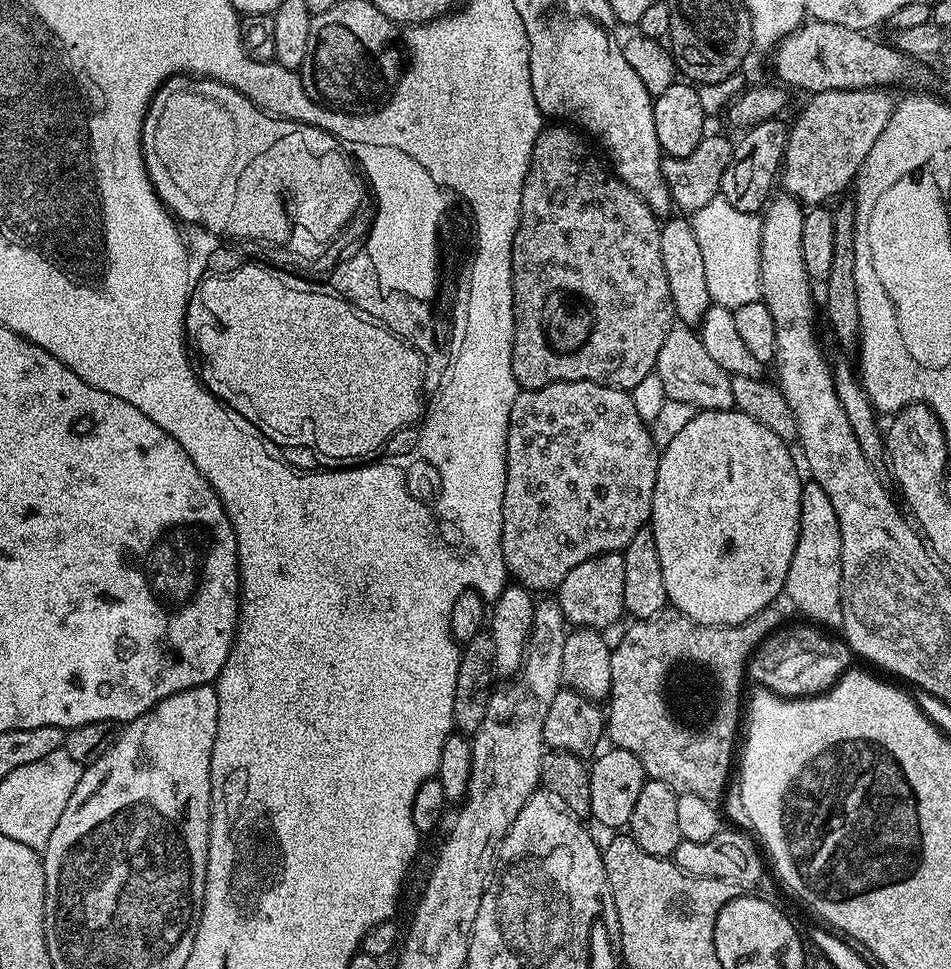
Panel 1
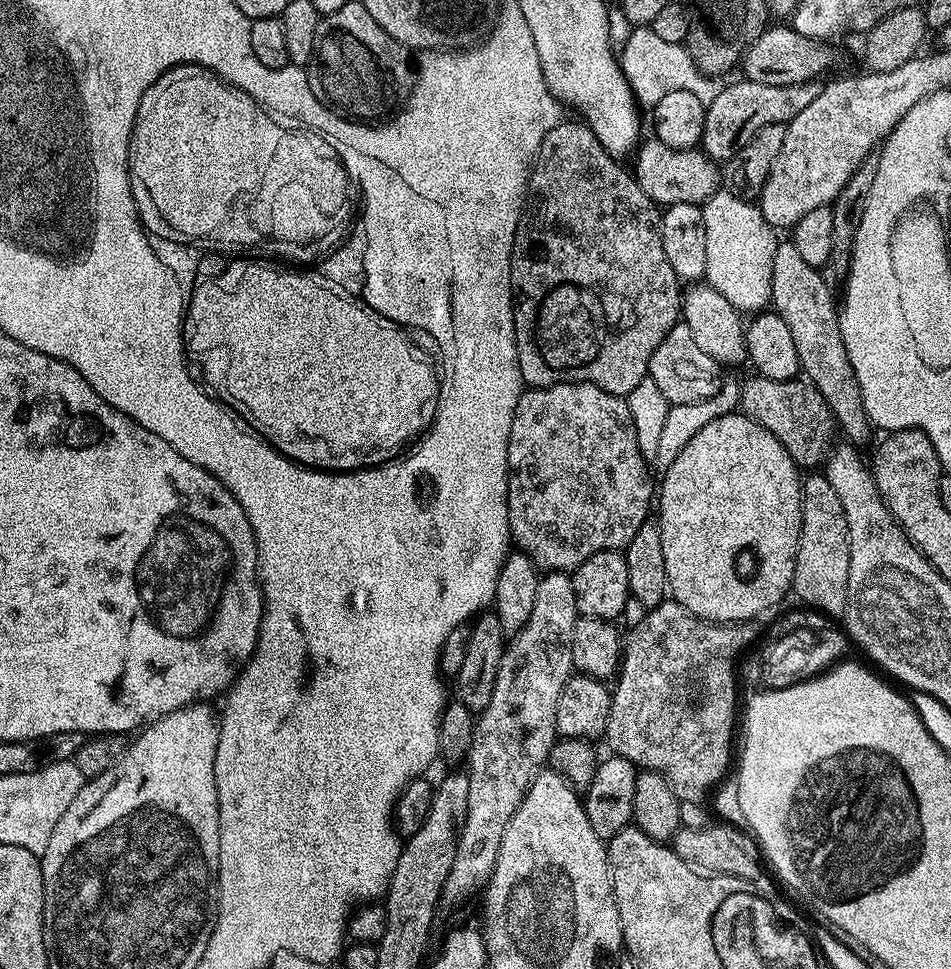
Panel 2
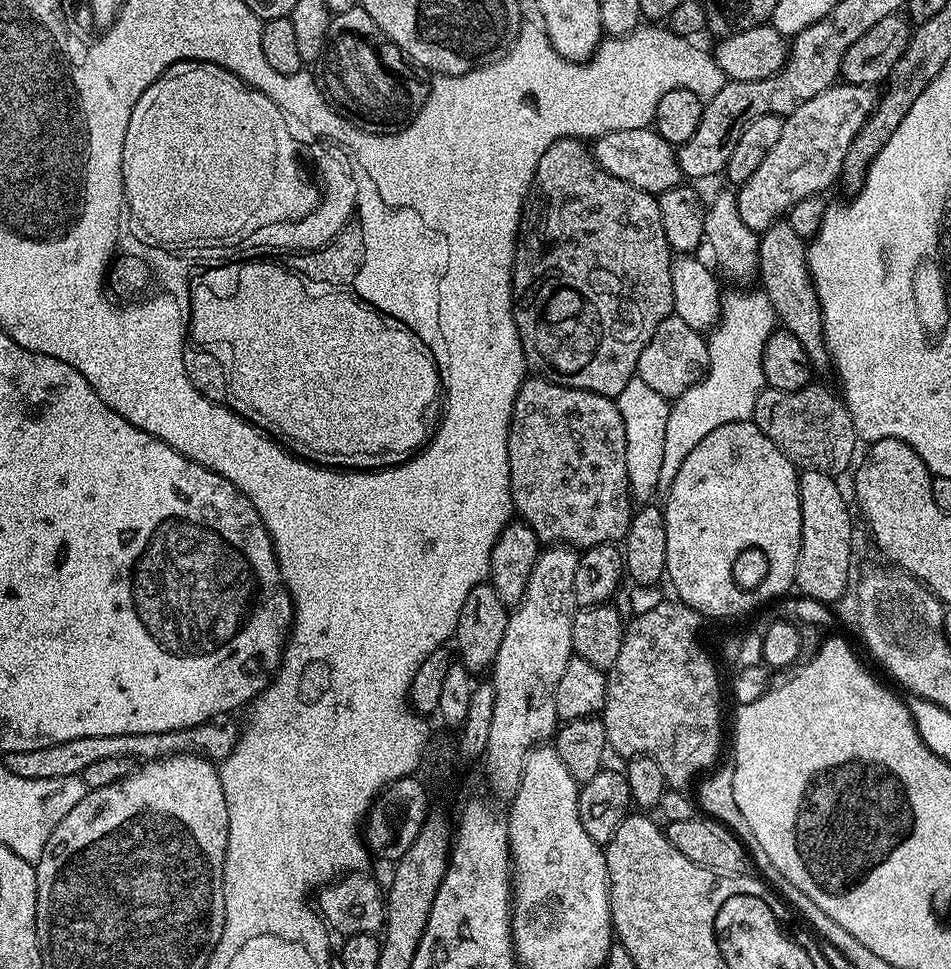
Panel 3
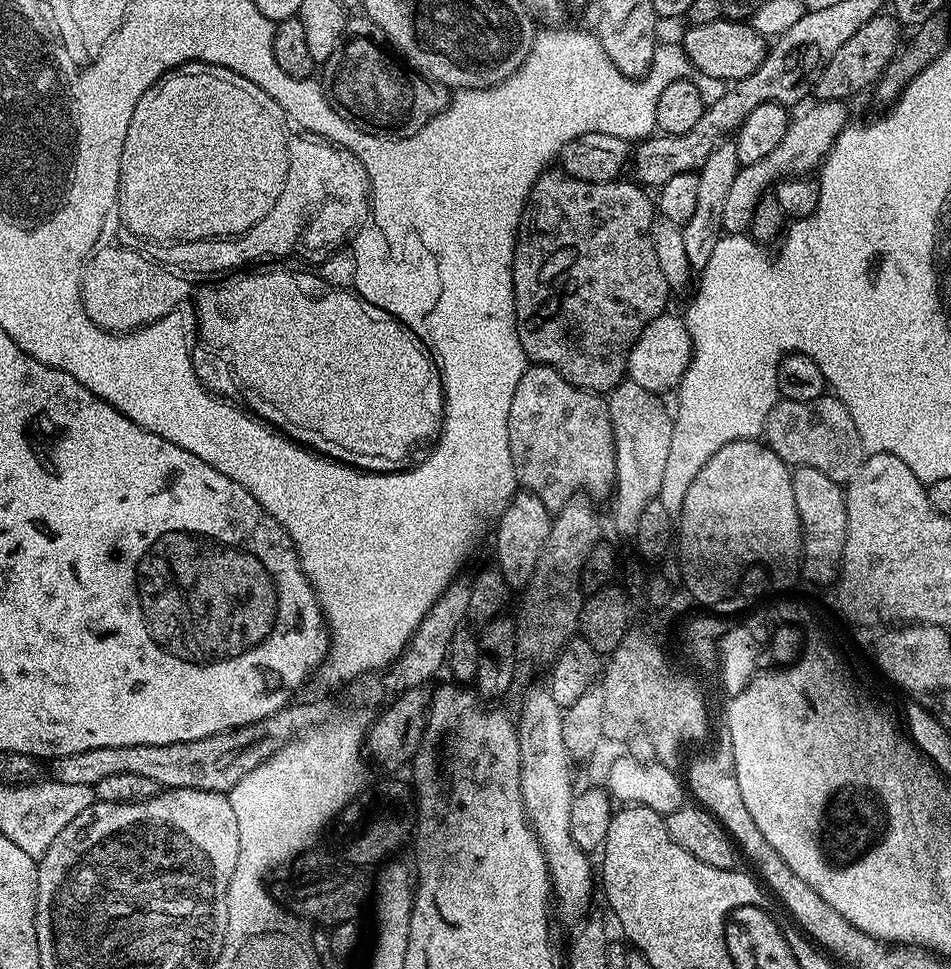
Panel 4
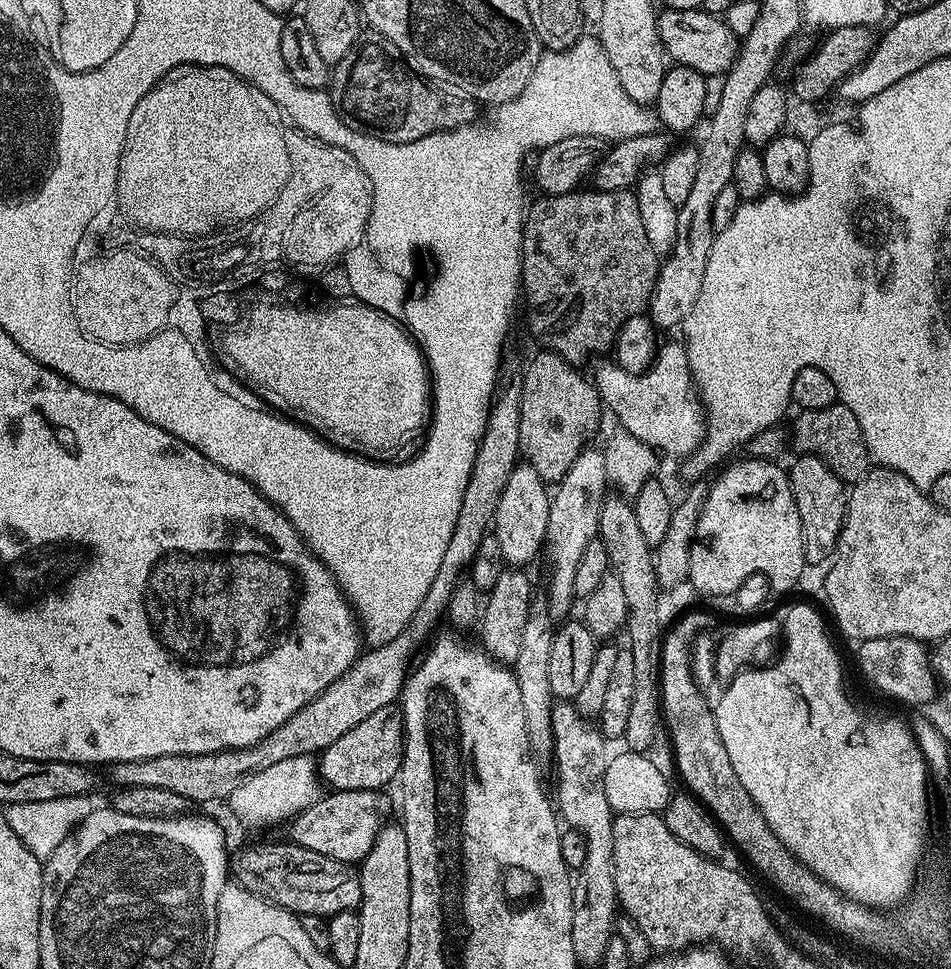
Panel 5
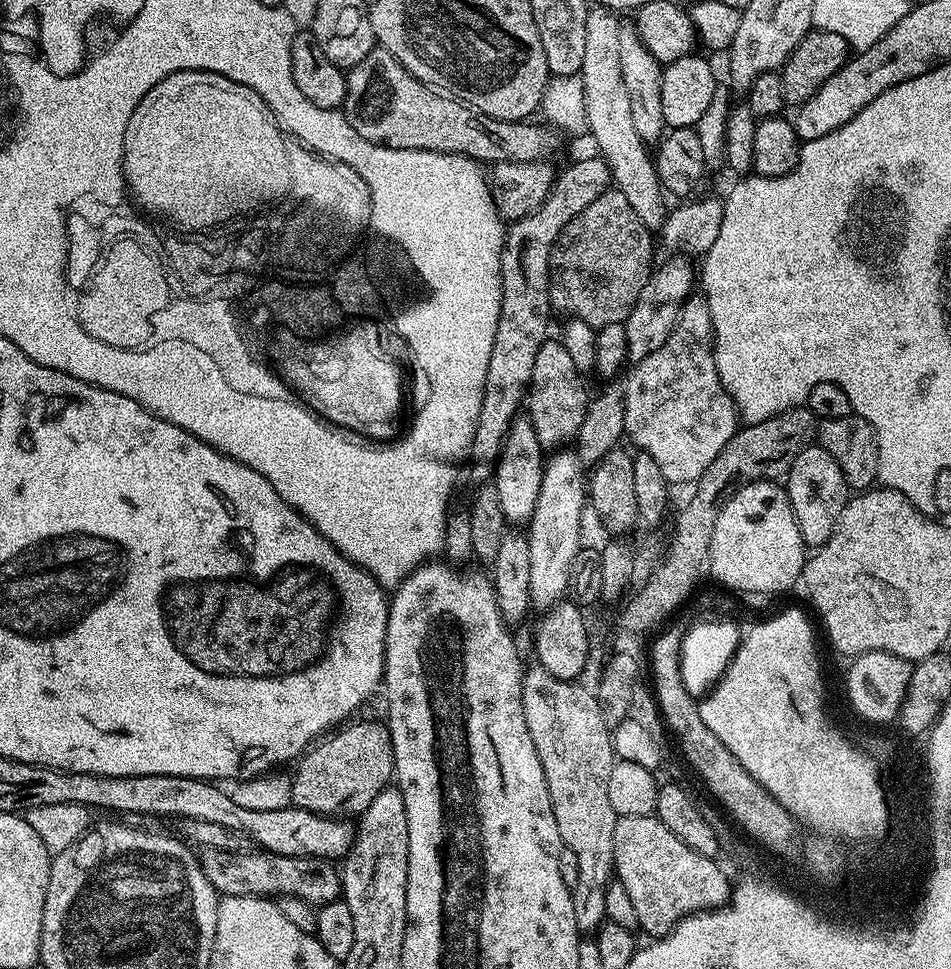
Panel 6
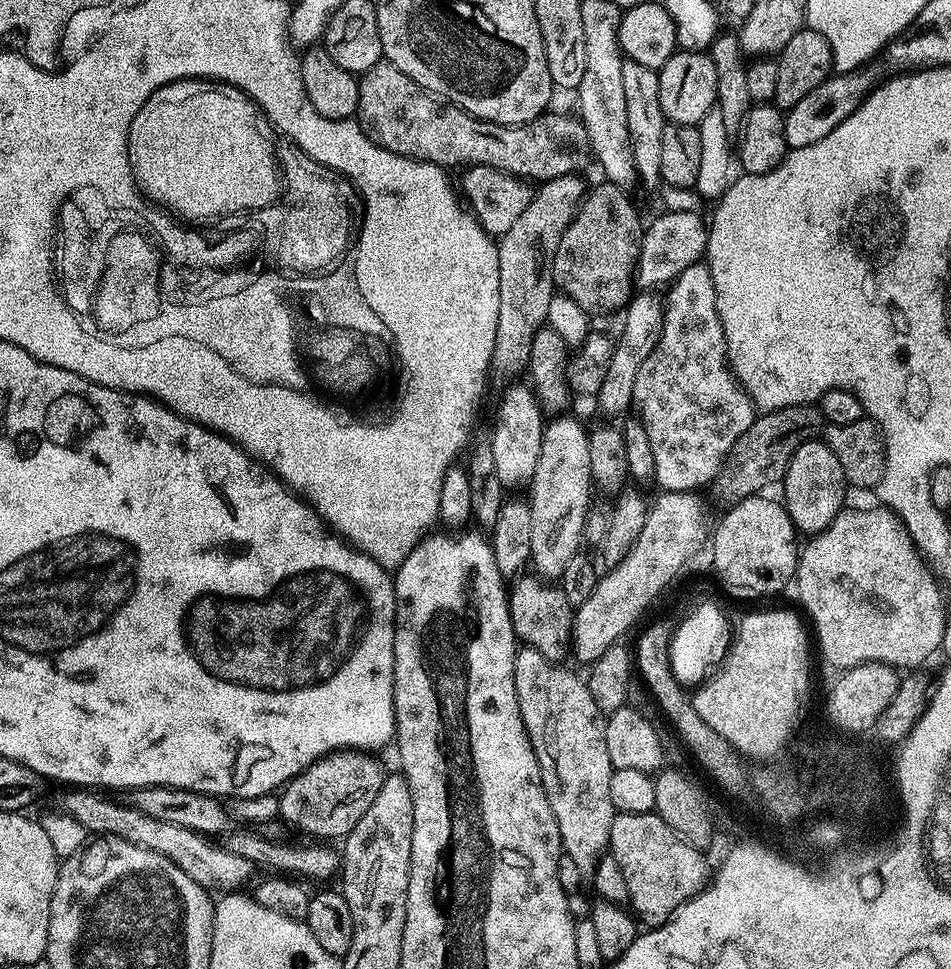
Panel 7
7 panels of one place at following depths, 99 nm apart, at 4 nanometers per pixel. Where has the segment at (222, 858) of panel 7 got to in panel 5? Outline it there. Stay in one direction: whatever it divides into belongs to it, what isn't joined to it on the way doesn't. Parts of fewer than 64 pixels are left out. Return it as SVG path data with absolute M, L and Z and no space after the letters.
M291 842L283 843L277 848L263 848L256 844L253 848L242 849L237 856L235 853L230 860L231 879L269 904L276 904L304 918L327 918L359 909L362 898L360 874L353 865L331 860Z

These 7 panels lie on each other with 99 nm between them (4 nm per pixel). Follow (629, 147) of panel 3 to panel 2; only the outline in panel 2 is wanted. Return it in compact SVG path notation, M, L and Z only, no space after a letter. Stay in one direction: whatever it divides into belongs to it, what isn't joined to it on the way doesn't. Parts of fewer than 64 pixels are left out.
M655 138L646 140L635 149L634 175L638 186L642 186L642 190L646 190L648 197L657 206L667 206L678 202L703 205L722 188L721 165L717 161L711 160L704 151L696 148L671 148L666 146L666 142Z

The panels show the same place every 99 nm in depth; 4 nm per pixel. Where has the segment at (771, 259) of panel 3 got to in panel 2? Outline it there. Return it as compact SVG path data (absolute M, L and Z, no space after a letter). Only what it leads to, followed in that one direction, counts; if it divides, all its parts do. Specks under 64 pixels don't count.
M790 242L777 243L770 274L771 307L786 322L793 335L800 369L807 381L819 390L837 424L850 444L861 446L872 434L865 407L862 405L858 380L842 342L840 315L834 296L819 269L807 265Z

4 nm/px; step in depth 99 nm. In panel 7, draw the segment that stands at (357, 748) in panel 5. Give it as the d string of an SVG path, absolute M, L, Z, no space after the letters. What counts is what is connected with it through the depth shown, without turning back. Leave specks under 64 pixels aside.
M337 750L323 759L317 760L305 770L300 772L293 780L288 781L279 793L280 810L279 819L285 820L292 828L297 828L300 832L305 832L305 837L319 838L324 842L332 842L332 839L343 838L358 826L358 818L370 810L370 802L374 802L378 794L378 786L382 786L386 772L380 769L380 764L375 760L375 755L367 754L365 751L358 750Z

